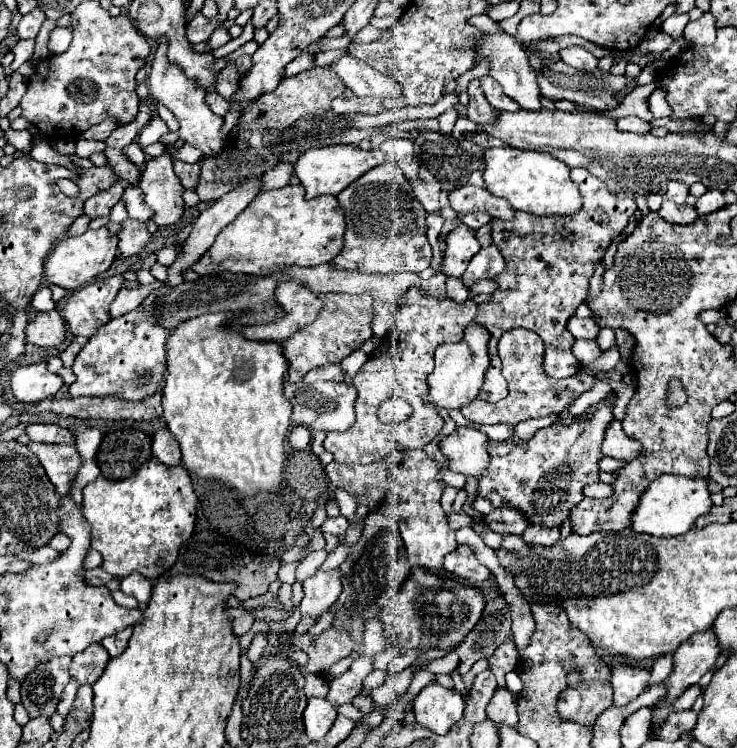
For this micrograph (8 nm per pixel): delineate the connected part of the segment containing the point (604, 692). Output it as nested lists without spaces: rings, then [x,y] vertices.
[[[579,681],[575,687],[569,687],[559,697],[559,715],[569,721],[577,721],[583,725],[593,725],[595,717],[611,707],[611,687],[601,681]]]

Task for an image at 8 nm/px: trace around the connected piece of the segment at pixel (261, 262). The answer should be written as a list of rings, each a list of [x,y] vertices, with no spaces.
[[[303,185],[261,191],[249,207],[219,233],[213,247],[191,269],[199,275],[219,275],[223,271],[275,275],[289,265],[321,265],[341,253],[343,233],[345,217],[337,197],[321,195],[317,199],[305,199]]]

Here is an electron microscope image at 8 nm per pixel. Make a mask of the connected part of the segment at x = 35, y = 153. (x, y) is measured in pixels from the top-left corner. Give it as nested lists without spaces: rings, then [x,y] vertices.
[[[41,141],[41,143],[37,143],[37,145],[33,145],[33,151],[31,151],[31,157],[35,159],[35,161],[39,161],[39,163],[51,163],[51,165],[63,165],[63,167],[67,167],[69,171],[79,171],[79,167],[71,161],[71,157],[69,155],[61,155],[61,153],[57,153],[49,143],[45,143],[45,141]]]

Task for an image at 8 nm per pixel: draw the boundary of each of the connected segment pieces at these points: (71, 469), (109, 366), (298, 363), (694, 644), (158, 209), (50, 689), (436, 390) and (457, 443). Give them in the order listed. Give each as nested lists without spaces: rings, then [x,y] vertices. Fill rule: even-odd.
[[[29,443],[29,449],[39,457],[43,463],[47,477],[55,485],[59,495],[67,495],[75,473],[79,471],[83,459],[75,445],[39,445]]]
[[[139,307],[101,325],[73,363],[77,381],[69,387],[71,397],[117,397],[121,401],[143,401],[151,397],[165,379],[167,333],[169,331],[155,321],[151,307]]]
[[[323,293],[319,295],[325,301],[325,307],[319,311],[315,323],[299,329],[287,339],[283,349],[289,359],[289,381],[297,383],[305,377],[307,371],[321,367],[325,363],[341,363],[349,353],[357,351],[371,335],[373,321],[373,299],[353,299],[343,293]]]
[[[695,633],[691,641],[683,643],[673,653],[673,673],[667,677],[665,699],[675,701],[683,695],[683,691],[695,683],[699,683],[701,675],[705,675],[715,659],[719,657],[719,647],[715,645],[713,633]]]
[[[178,139],[177,143],[175,143],[176,148],[173,148],[173,151],[165,151],[161,157],[147,159],[145,175],[141,175],[141,179],[139,179],[139,187],[145,193],[145,203],[155,211],[153,221],[157,225],[173,225],[173,223],[177,223],[181,219],[181,215],[183,215],[183,209],[185,209],[185,205],[183,205],[183,191],[185,189],[183,189],[179,177],[173,173],[173,161],[171,161],[171,153],[176,152],[183,144],[184,141]]]
[[[57,657],[37,665],[37,669],[27,675],[21,685],[21,703],[31,717],[51,717],[55,713],[59,697],[71,681],[69,661],[69,657]]]
[[[469,325],[465,329],[465,337],[461,343],[439,345],[439,349],[435,351],[435,369],[427,377],[429,391],[425,393],[425,401],[429,405],[443,407],[447,411],[453,411],[453,409],[461,411],[465,405],[469,405],[477,397],[477,393],[483,385],[483,375],[489,367],[487,341],[489,341],[487,329],[483,329],[479,325]]]
[[[457,427],[451,437],[441,441],[441,453],[449,461],[449,471],[461,473],[465,477],[483,477],[487,475],[489,455],[487,455],[487,435],[477,429]]]

